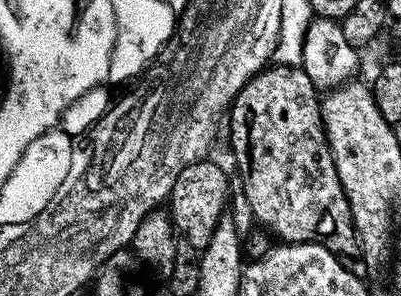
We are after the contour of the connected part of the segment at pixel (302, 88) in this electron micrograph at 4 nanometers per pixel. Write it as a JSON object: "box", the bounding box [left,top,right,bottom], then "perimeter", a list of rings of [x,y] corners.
{"box":[226,65,362,258],"perimeter":[[[269,65],[255,74],[236,93],[226,118],[228,134],[232,137],[232,154],[241,170],[246,200],[257,223],[269,226],[284,244],[313,242],[324,246],[337,256],[352,258],[362,250],[362,238],[352,219],[350,204],[338,180],[328,135],[324,133],[324,118],[320,114],[322,102],[318,88],[299,66]]]}

